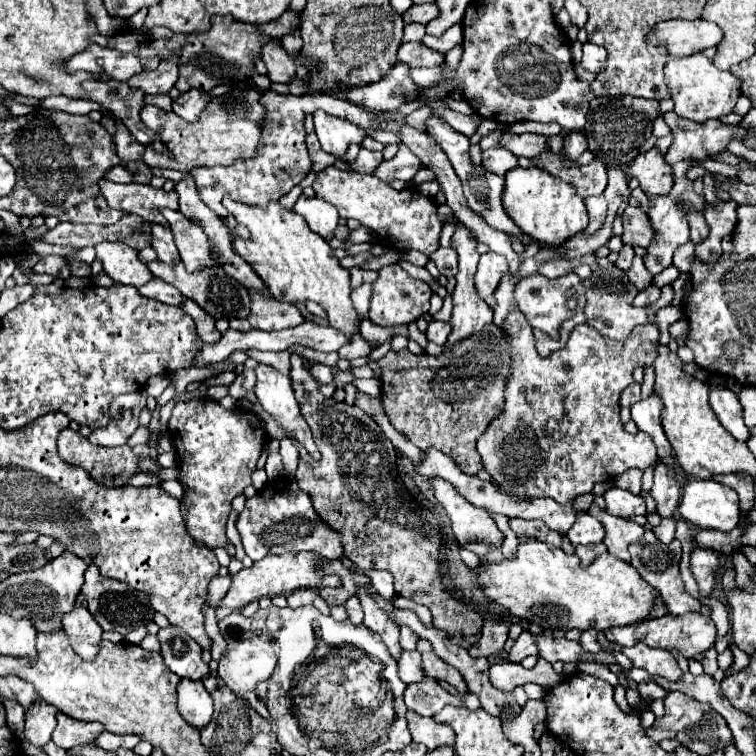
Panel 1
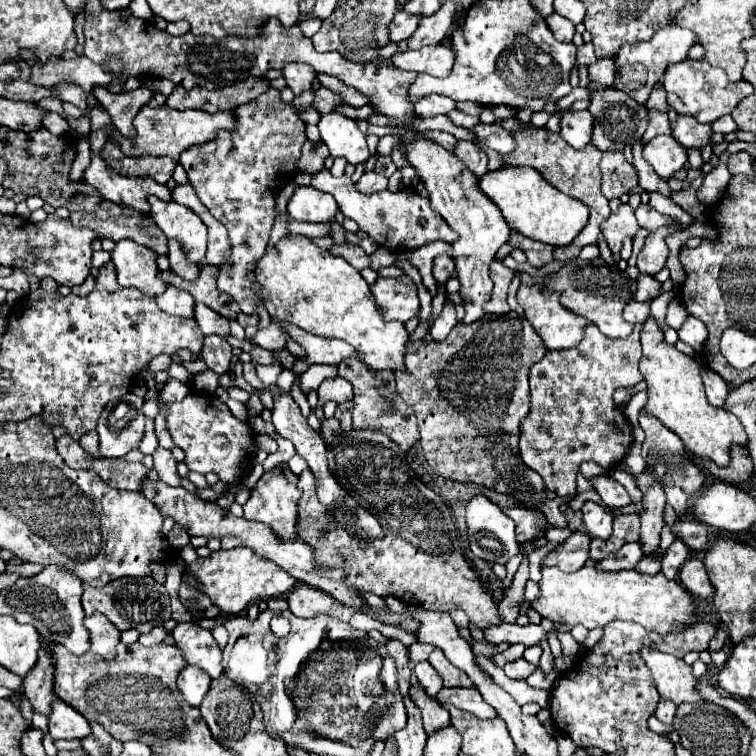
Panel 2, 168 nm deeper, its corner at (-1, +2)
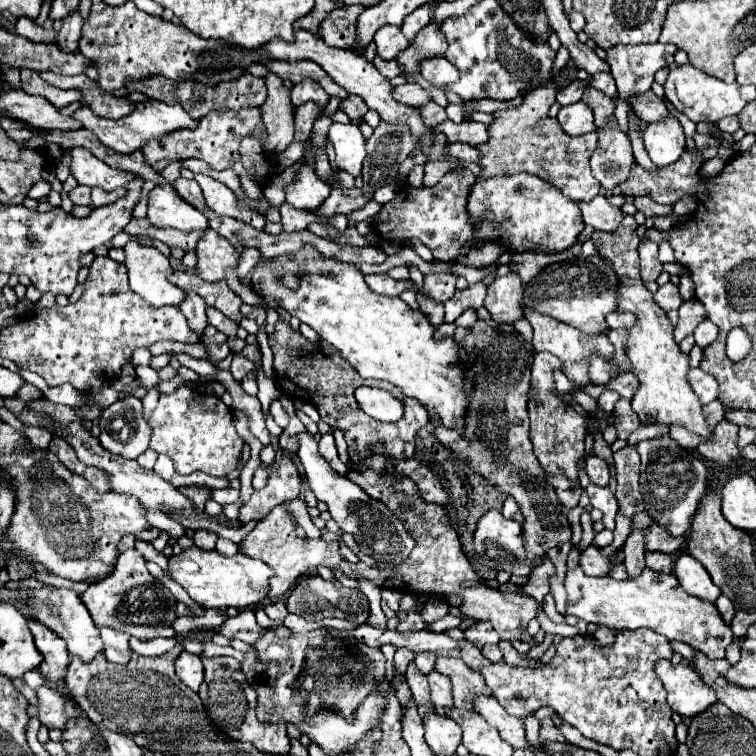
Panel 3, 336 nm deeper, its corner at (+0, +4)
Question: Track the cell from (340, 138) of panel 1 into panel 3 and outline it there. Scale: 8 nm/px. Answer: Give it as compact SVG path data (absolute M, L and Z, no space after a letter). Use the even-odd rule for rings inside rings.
M333 123L329 129L329 141L335 147L335 165L341 171L351 173L353 177L361 175L361 165L367 155L365 137L361 135L357 125Z

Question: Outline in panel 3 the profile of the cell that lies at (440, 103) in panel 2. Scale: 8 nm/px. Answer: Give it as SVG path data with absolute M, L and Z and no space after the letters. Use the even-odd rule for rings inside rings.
M407 83L407 85L399 85L395 87L397 89L397 99L405 105L413 105L413 107L423 107L427 105L429 101L433 101L431 93L427 89L423 89L421 85L413 85L413 83Z

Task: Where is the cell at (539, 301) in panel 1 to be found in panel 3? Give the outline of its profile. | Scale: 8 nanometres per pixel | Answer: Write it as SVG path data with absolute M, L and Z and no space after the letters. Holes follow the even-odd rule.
M525 307L525 317L527 321L531 323L533 327L533 349L535 351L549 351L553 355L557 355L559 359L563 359L563 373L577 385L589 385L589 375L587 375L587 363L589 363L589 353L595 351L595 353L601 353L605 359L611 359L613 355L613 345L609 343L607 335L599 333L599 335L589 335L581 329L575 329L567 323L561 323L549 315L543 315L543 313L537 313L535 309L529 309Z

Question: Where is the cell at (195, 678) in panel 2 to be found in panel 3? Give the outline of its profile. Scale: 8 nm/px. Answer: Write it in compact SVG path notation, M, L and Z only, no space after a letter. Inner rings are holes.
M183 651L183 655L177 657L175 671L177 671L177 677L179 677L189 689L199 691L201 681L203 681L203 663L201 663L201 657L199 657L199 655L191 655L191 653Z

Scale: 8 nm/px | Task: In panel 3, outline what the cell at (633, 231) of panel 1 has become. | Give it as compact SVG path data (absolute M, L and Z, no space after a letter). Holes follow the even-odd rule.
M597 195L589 203L579 203L579 209L585 225L591 225L597 231L613 233L623 219L623 211L619 207L613 207L605 195Z

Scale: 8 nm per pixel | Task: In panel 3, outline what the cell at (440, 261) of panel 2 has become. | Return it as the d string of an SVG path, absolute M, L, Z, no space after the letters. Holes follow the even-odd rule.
M435 273L425 277L425 293L437 301L447 301L455 293L455 277L451 273Z

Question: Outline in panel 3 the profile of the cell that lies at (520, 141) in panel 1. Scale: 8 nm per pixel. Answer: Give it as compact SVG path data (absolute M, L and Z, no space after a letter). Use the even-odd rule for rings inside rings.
M443 121L441 125L437 125L437 129L441 129L441 133L445 133L445 137L449 137L449 143L453 141L463 141L469 145L485 145L489 141L489 131L487 125L477 123L477 121L461 121L461 123L453 123L453 121Z

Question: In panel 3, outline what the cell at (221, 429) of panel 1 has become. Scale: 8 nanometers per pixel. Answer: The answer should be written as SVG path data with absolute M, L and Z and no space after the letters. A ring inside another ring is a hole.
M181 385L173 393L163 393L151 417L149 413L143 413L143 417L153 431L151 449L169 455L177 473L189 475L193 471L205 471L207 475L227 477L231 471L235 471L243 439L233 427L231 409L219 397Z

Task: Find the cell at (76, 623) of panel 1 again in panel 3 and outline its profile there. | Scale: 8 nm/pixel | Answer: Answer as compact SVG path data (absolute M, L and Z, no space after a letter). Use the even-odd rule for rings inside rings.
M101 627L99 631L101 631L101 639L103 639L105 657L113 663L129 661L129 635L109 629L109 627Z

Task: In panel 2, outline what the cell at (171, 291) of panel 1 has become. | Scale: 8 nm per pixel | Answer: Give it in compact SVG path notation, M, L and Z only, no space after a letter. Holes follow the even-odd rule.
M168 285L166 293L156 297L156 303L158 303L158 307L162 311L166 311L170 315L178 315L178 317L184 317L184 319L194 319L194 305L196 305L196 301L184 289Z

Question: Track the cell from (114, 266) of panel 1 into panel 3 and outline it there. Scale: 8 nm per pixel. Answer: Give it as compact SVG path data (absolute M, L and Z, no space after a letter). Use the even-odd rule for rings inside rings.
M129 241L125 247L125 267L127 267L127 277L129 277L129 287L133 293L137 293L141 299L145 299L147 303L155 305L155 307L163 307L163 305L179 305L181 297L185 297L185 293L181 289L177 289L175 285L171 285L167 281L167 275L173 271L169 265L169 259L153 247L143 247L137 241Z

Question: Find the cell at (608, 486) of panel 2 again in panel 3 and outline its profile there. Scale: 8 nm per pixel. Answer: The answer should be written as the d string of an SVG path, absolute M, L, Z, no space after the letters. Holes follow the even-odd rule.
M587 457L587 475L591 483L597 483L599 487L609 485L609 467L601 457Z

